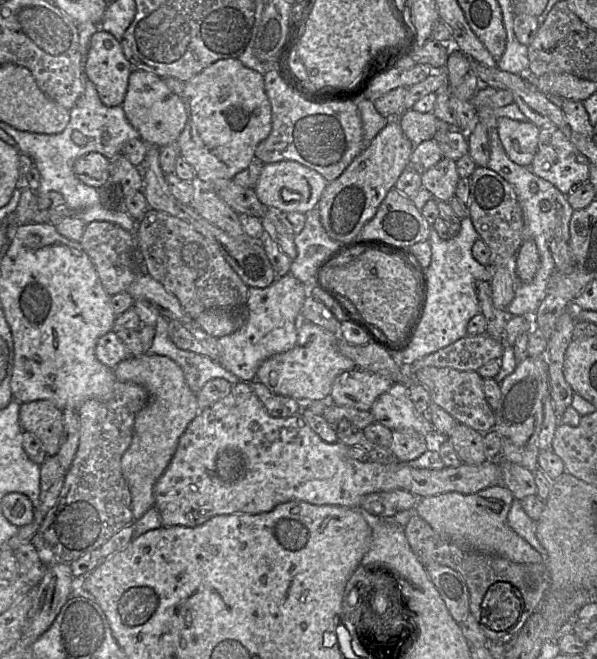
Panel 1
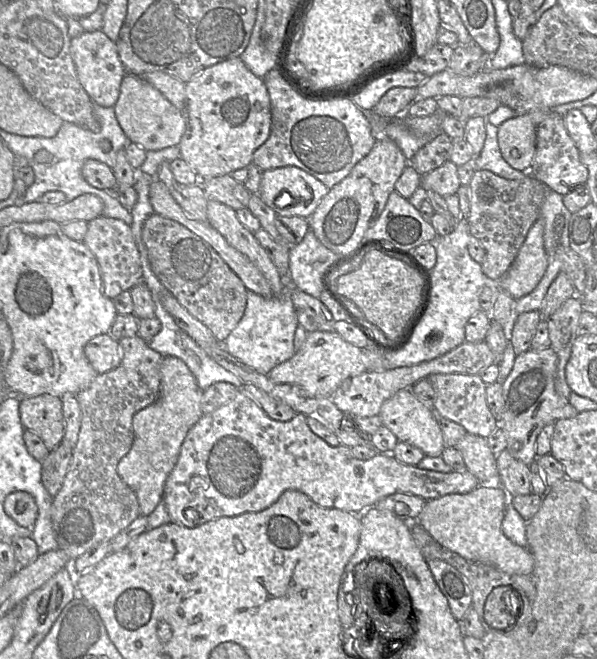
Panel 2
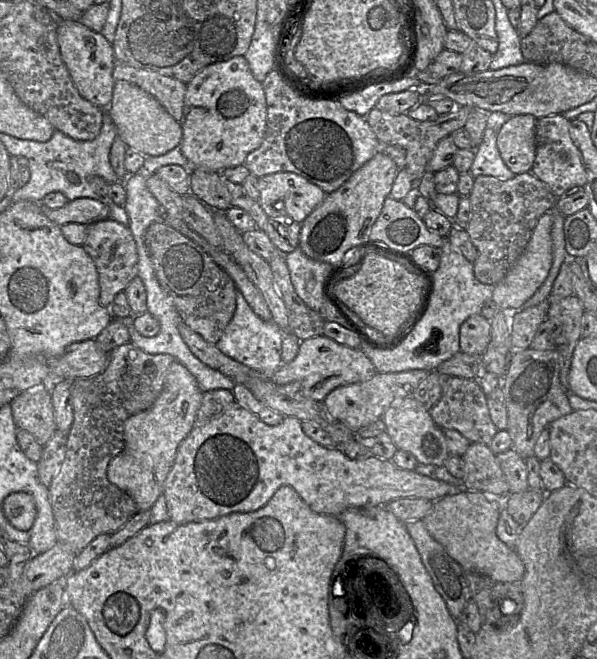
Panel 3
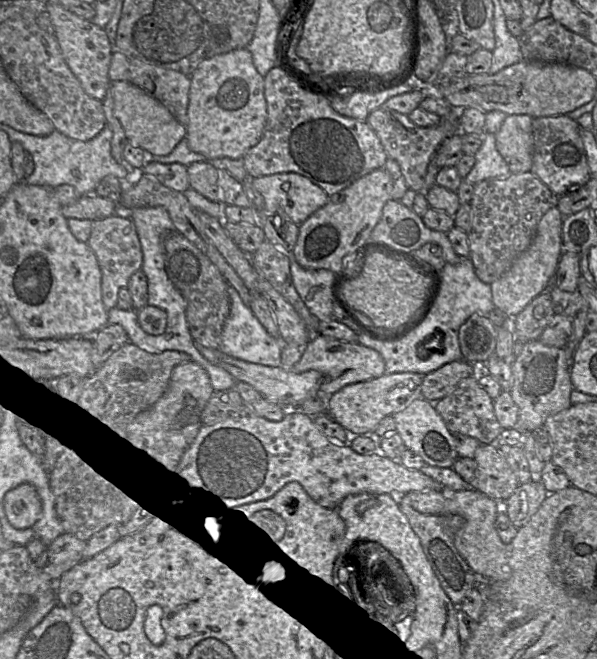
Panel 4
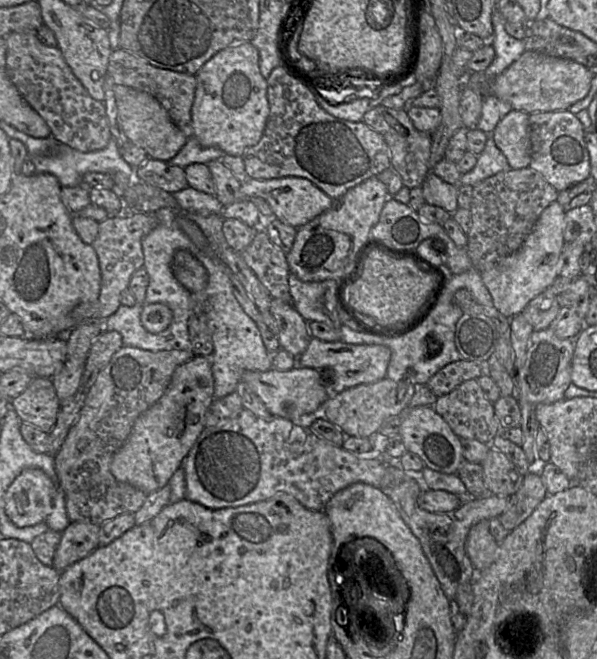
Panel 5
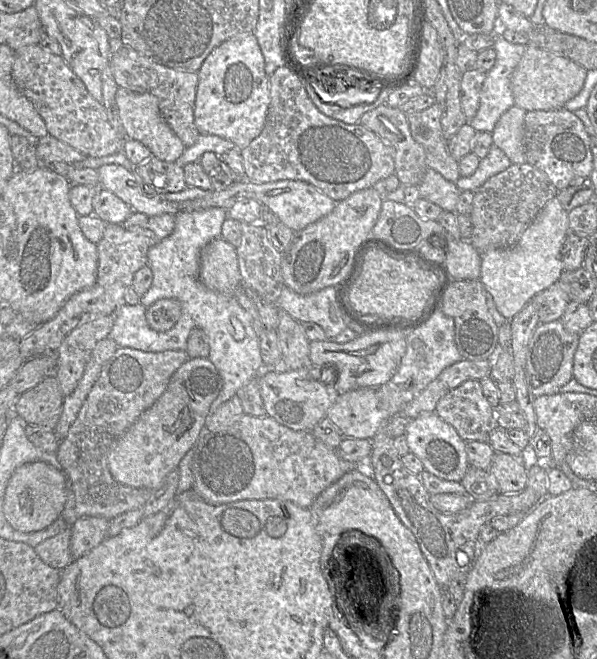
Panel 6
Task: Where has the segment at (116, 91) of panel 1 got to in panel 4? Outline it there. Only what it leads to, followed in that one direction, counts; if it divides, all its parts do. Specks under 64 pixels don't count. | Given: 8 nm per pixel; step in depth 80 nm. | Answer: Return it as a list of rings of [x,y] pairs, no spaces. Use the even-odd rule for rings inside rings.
[[[45,1],[45,11],[55,29],[62,55],[71,72],[79,80],[83,90],[91,98],[103,102],[111,87],[109,69],[115,51],[105,29],[85,20],[59,4]]]

